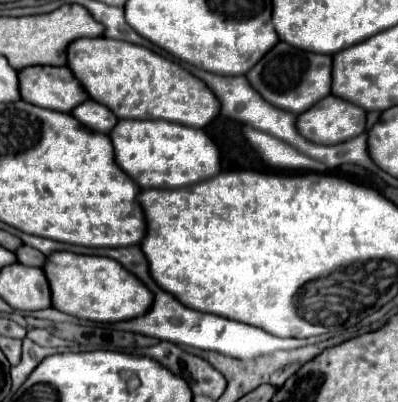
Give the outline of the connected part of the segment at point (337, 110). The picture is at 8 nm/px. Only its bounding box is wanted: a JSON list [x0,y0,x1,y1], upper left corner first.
[297,94,365,144]

